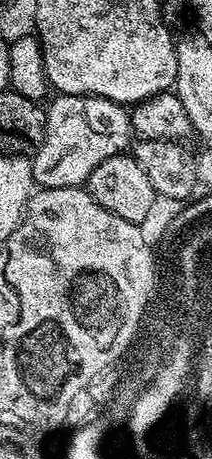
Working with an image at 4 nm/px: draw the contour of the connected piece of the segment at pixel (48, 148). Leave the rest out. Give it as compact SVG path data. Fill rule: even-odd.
M60 94L54 98L46 106L46 140L30 158L32 180L40 188L83 187L102 160L129 149L134 138L132 116L121 103L93 94Z

